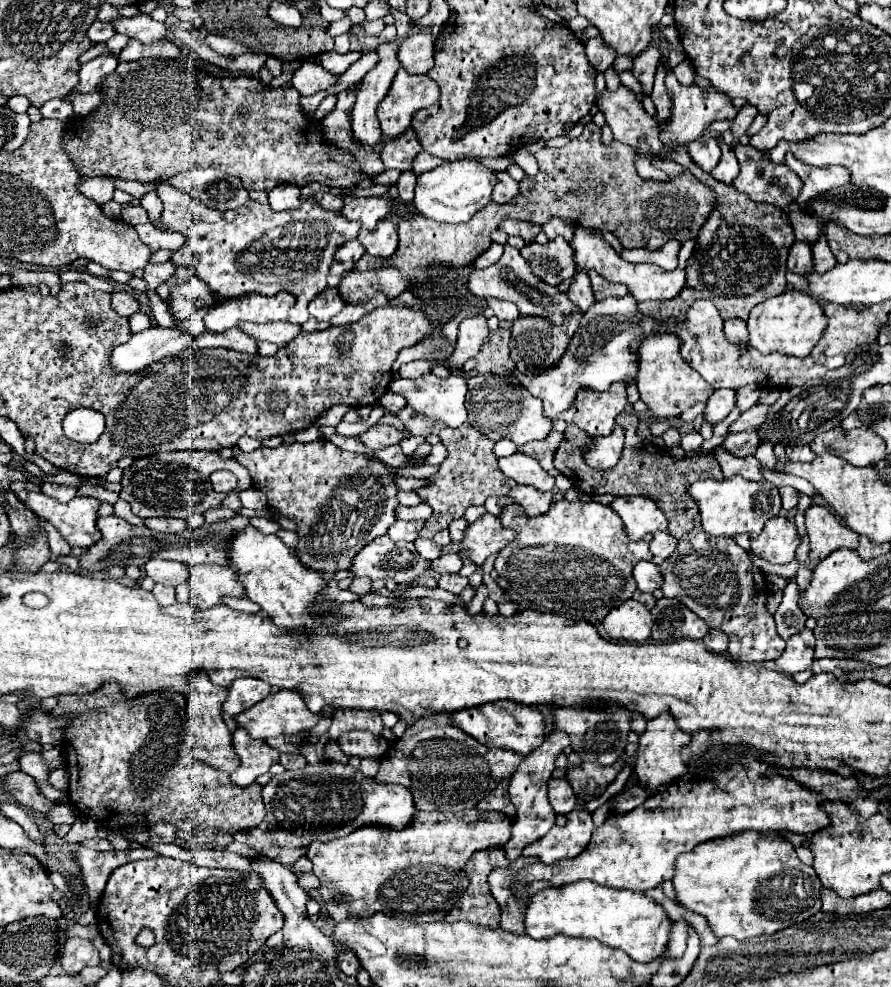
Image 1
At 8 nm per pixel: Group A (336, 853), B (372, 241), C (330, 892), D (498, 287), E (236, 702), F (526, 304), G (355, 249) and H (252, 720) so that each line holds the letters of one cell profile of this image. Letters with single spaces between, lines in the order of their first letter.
A C
B
D F
E
G
H

